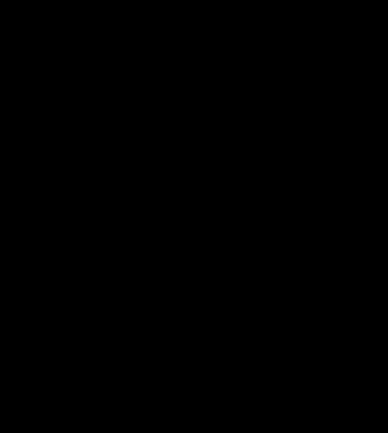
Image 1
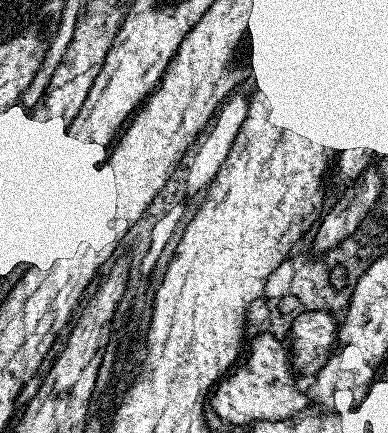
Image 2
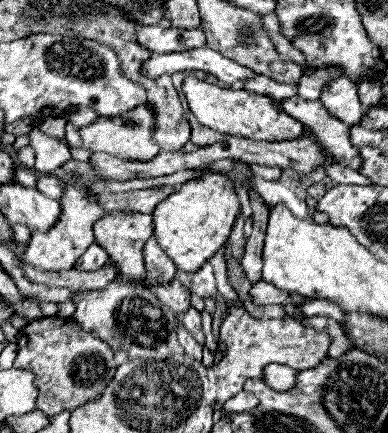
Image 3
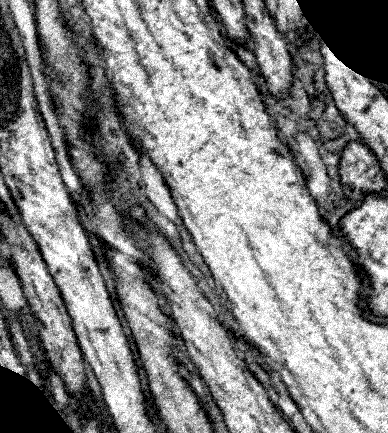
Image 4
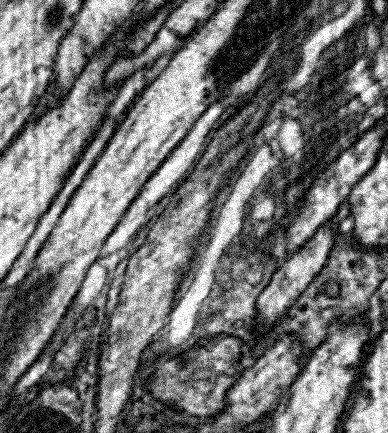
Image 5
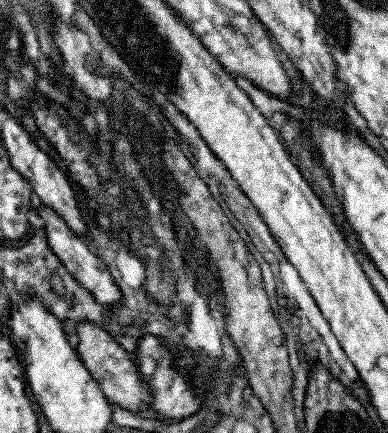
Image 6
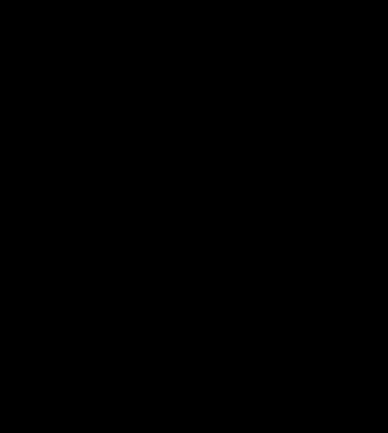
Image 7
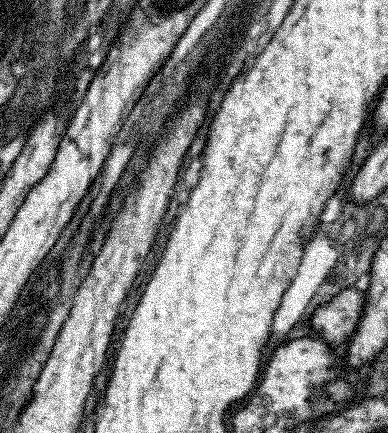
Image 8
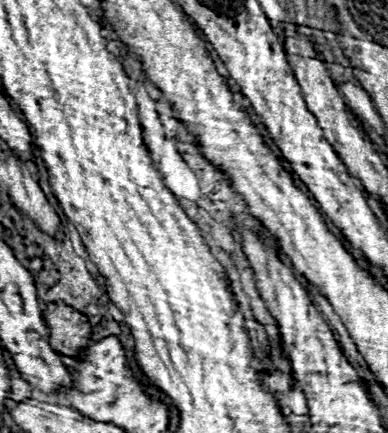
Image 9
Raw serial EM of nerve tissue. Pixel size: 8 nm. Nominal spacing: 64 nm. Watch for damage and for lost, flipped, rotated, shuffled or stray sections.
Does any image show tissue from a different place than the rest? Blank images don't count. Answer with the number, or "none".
3

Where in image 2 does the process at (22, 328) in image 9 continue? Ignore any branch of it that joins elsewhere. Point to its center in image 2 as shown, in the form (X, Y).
(367, 335)

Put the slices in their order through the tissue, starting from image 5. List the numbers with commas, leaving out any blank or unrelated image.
5, 6, 2, 9, 4, 8

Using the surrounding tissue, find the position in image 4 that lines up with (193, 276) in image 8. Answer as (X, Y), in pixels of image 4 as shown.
(241, 253)

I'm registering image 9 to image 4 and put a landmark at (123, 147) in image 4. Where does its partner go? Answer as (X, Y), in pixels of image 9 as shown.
(168, 126)

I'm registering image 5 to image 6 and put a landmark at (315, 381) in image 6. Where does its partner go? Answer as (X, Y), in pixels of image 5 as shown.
(72, 381)

